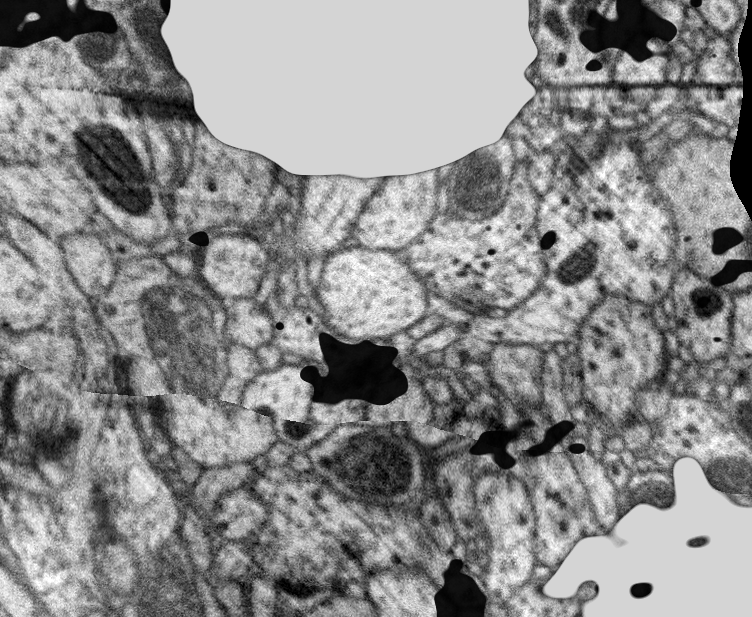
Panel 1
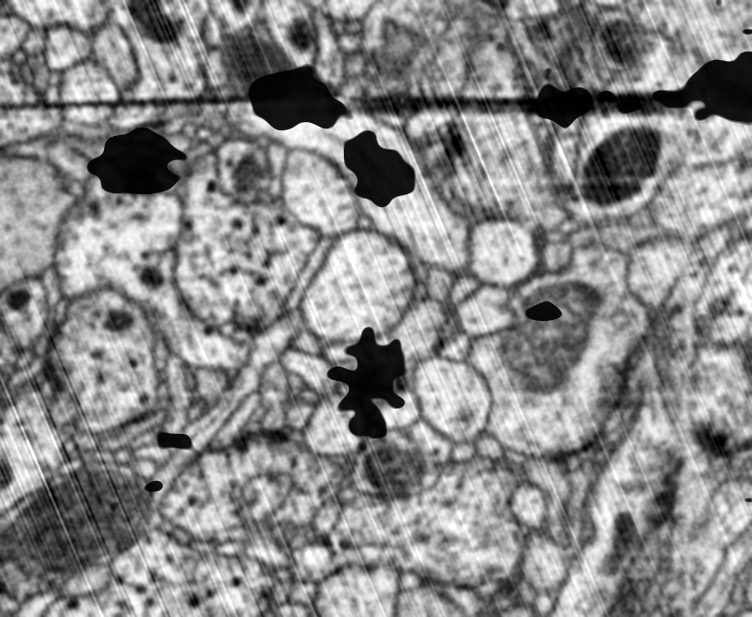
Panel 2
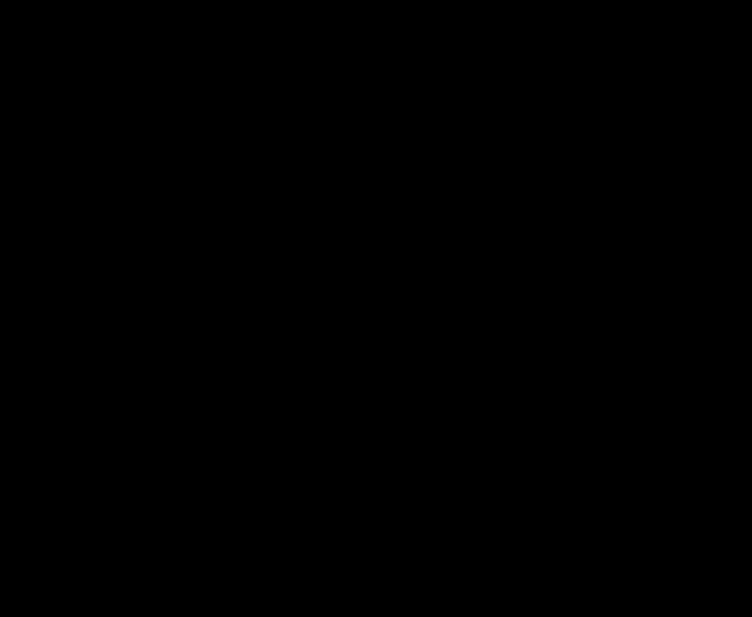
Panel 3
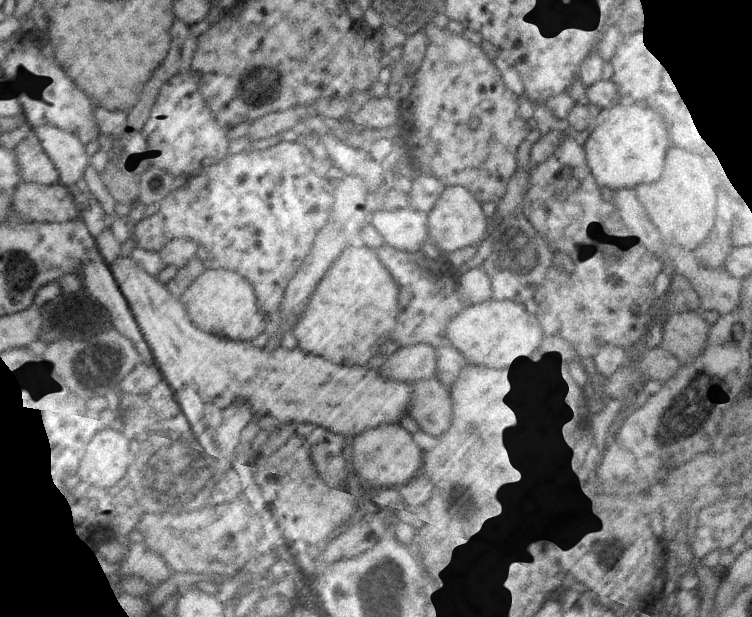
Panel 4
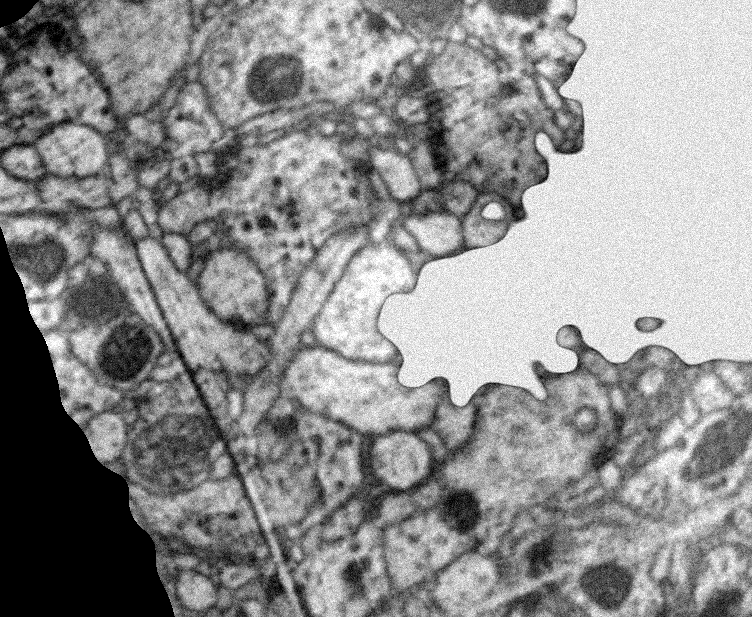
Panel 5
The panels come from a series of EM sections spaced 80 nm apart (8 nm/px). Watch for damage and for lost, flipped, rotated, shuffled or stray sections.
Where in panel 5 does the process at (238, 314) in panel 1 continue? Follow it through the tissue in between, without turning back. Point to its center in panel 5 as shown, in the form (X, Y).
(454, 417)

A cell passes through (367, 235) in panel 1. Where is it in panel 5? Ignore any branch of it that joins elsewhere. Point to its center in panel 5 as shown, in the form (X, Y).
(231, 283)

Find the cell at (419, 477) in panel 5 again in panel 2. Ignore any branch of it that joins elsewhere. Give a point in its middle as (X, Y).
(501, 253)

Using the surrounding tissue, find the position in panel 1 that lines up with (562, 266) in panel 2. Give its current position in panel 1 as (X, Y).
(172, 273)

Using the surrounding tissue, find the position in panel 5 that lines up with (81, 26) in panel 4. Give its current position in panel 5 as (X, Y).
(103, 26)

